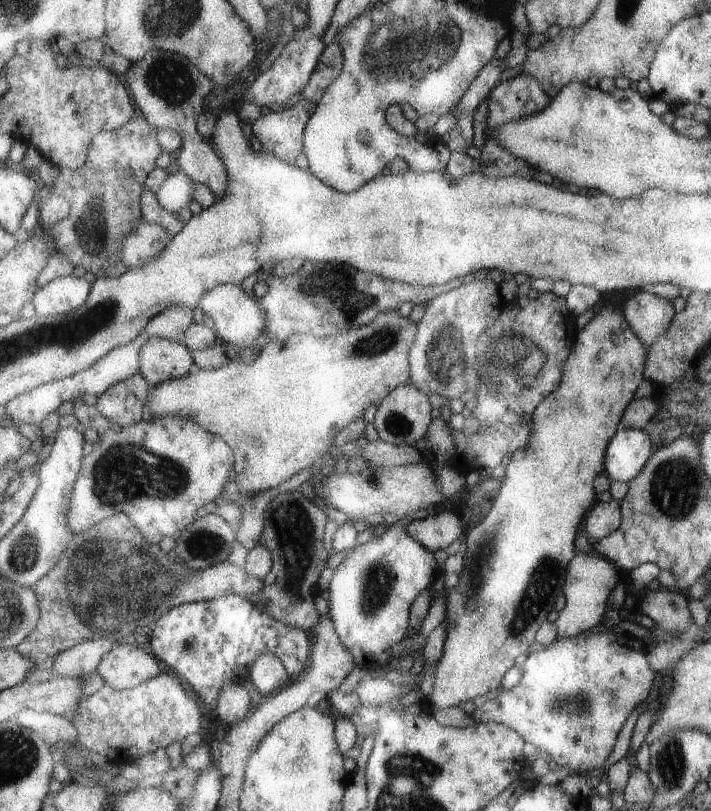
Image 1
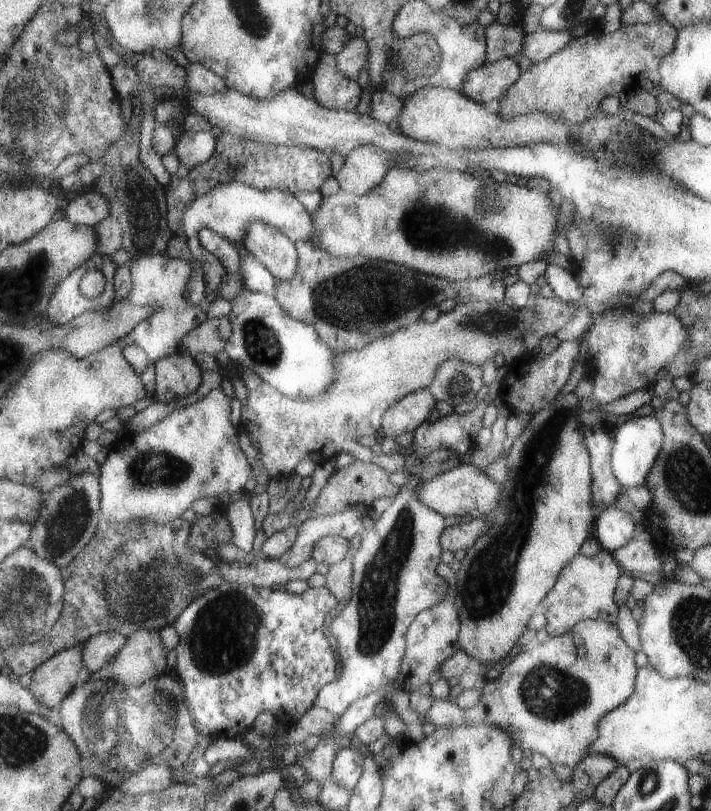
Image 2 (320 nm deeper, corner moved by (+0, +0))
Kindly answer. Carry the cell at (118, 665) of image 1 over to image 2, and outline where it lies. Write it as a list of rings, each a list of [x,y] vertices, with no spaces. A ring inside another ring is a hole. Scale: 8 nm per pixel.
[[[102,632],[83,644],[83,662],[88,673],[96,673],[127,644],[127,637],[120,632]]]

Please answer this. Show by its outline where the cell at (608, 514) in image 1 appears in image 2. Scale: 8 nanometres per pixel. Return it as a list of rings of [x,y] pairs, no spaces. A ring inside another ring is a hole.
[[[615,506],[602,508],[595,517],[593,534],[599,546],[605,551],[614,551],[627,544],[633,536],[633,520],[629,513]]]

